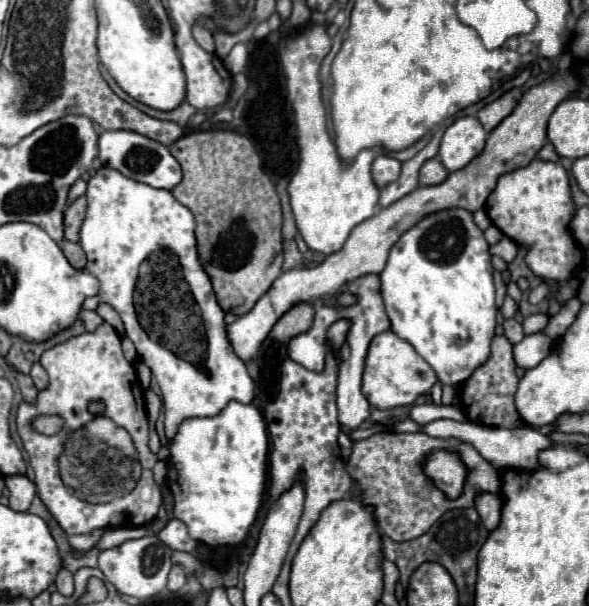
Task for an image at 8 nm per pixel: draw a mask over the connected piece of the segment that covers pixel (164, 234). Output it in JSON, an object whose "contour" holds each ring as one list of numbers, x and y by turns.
{"contour":[[100,167,96,171,96,175,88,181,86,197,88,197,88,211,86,211,86,219,84,219,82,227,80,227,78,245,84,249,86,259,88,259,86,261,86,271,90,271,100,281,100,291,98,291,98,295,88,297,84,301,84,309,94,311,100,303,106,303,120,315,120,319,124,323,124,329,126,329,126,335,136,345,138,359,150,367,152,375,156,377,156,381,160,385,162,401,164,401,164,409,166,409,164,423,166,423,168,439,172,439,176,435,176,429,178,429,180,421,184,421,188,417,212,417,212,415,220,413,226,407,226,403,232,401,232,399,236,399,240,403,250,403,252,397,254,397,254,381,248,375,244,361,240,361,240,357,236,357,236,353,232,353,232,343,228,341,228,325,224,321,226,313,224,313,224,309,220,309,220,305,216,301,216,293,212,289,212,281,210,281,208,273,204,273,204,265,200,265,200,255,198,255,198,249,196,249,196,233,194,233,196,221,194,221,192,211,188,207,184,207,182,203,178,203,168,189,154,189,154,187,144,185,140,181,132,181,132,179,124,177,122,173,118,173,116,169,108,169,108,167]]}

